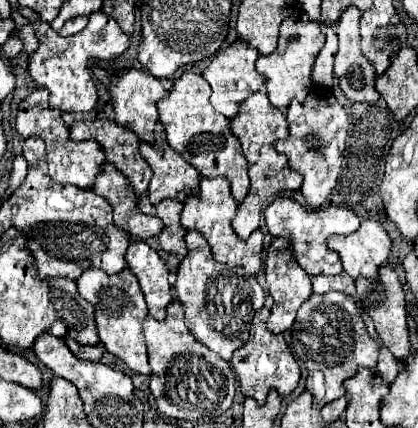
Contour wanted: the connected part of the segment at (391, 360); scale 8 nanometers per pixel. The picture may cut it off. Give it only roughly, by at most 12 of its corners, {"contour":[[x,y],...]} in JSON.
{"contour":[[380,345],[378,367],[382,379],[392,383],[398,375],[396,357]]}

